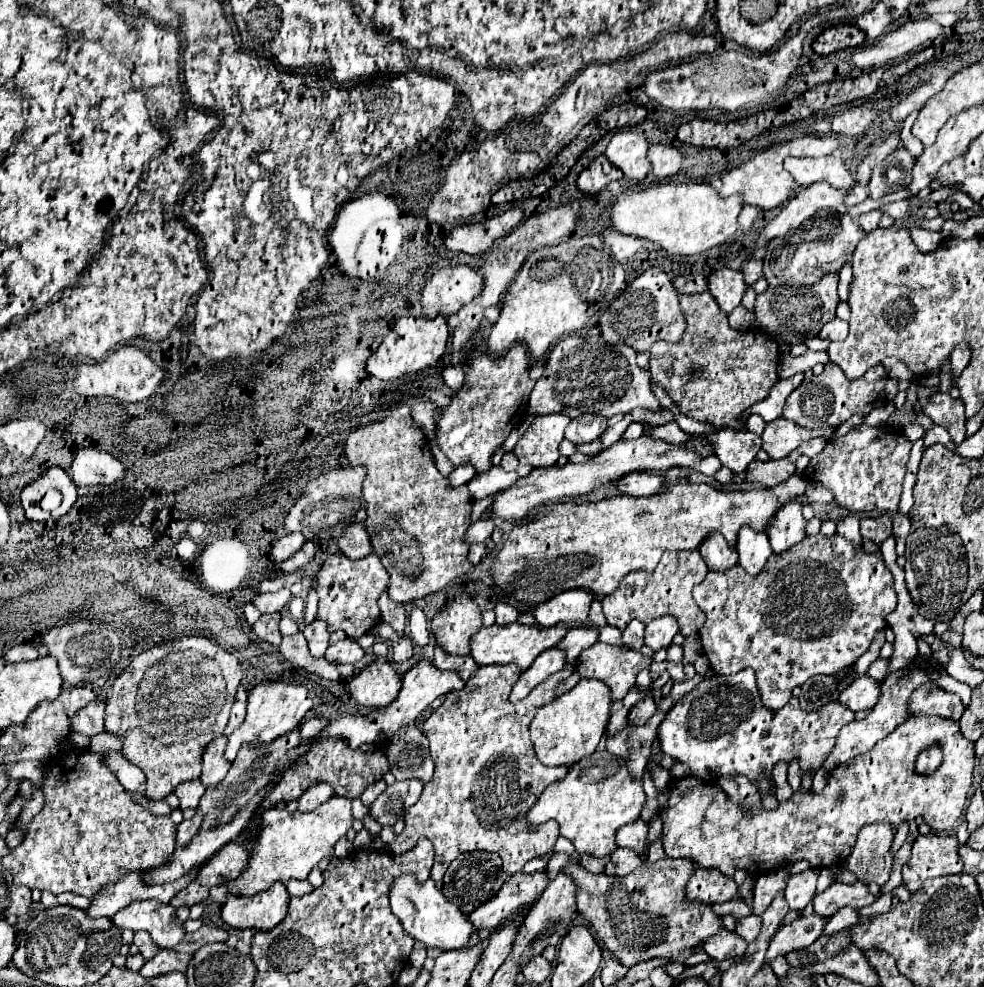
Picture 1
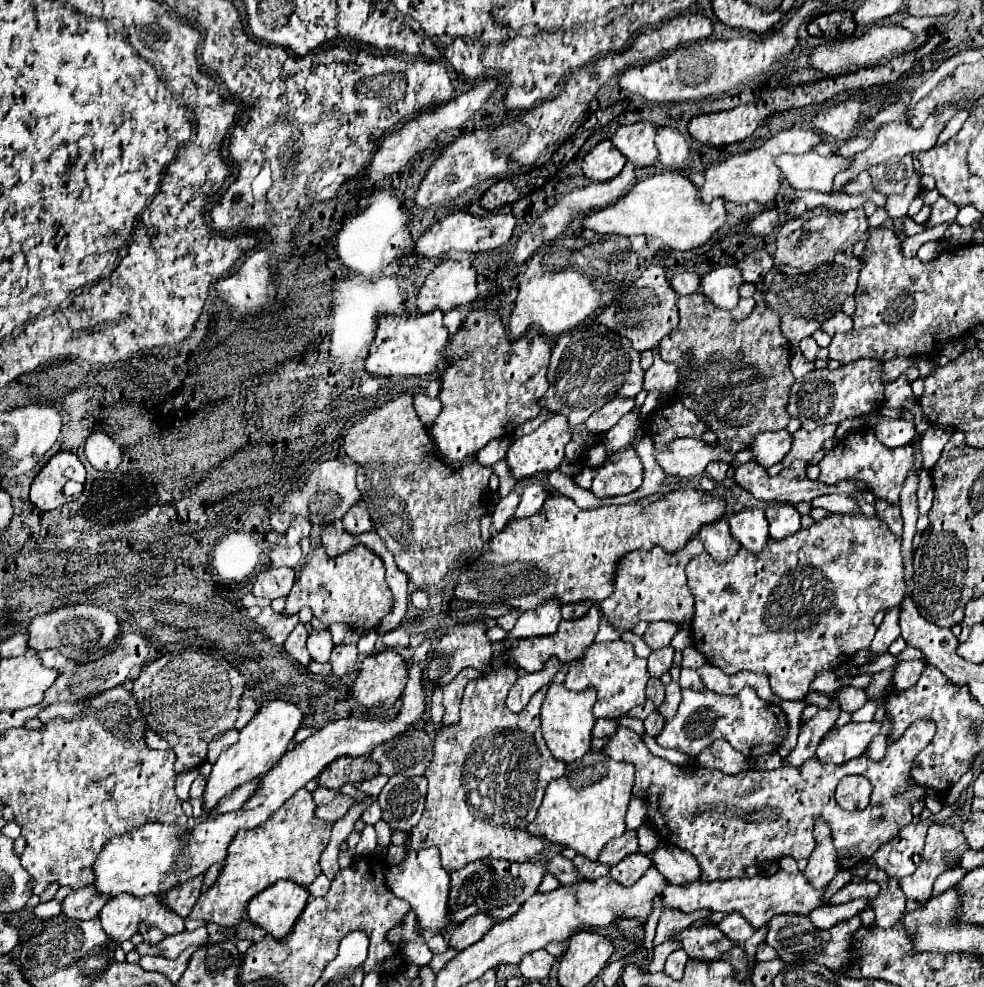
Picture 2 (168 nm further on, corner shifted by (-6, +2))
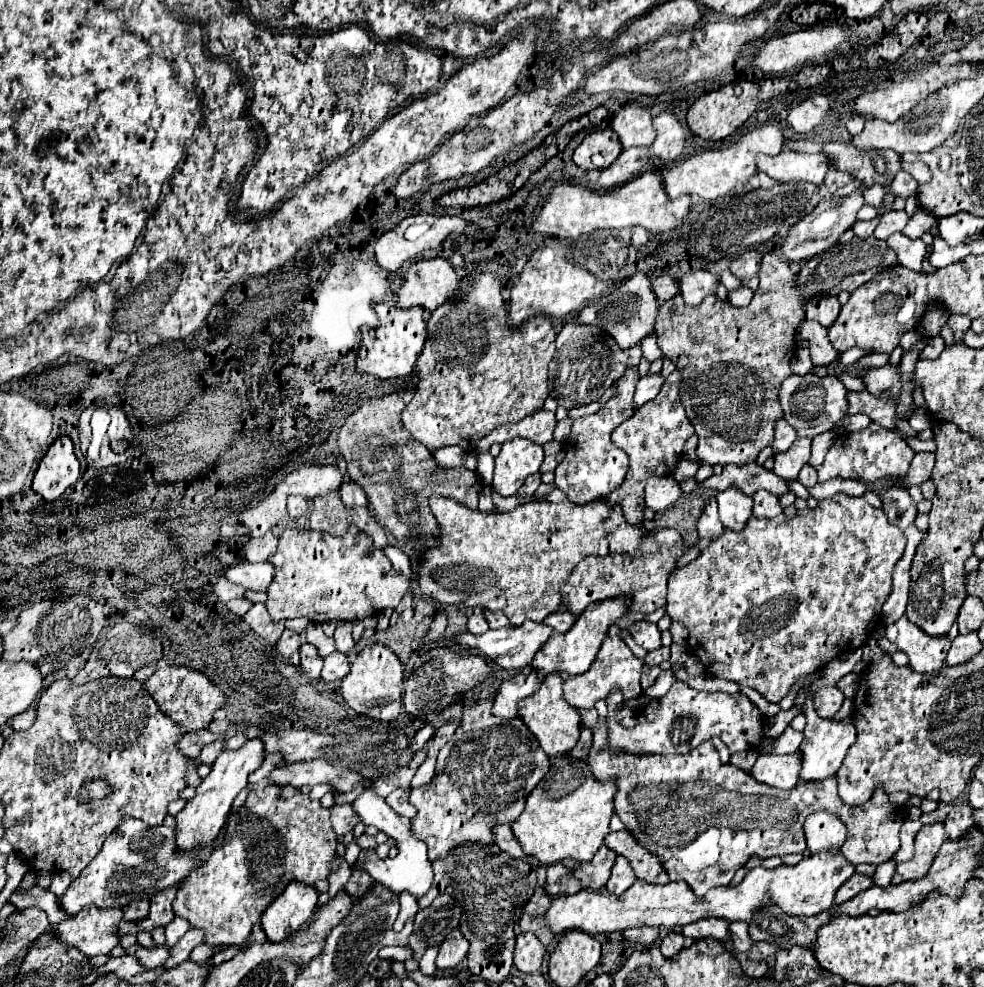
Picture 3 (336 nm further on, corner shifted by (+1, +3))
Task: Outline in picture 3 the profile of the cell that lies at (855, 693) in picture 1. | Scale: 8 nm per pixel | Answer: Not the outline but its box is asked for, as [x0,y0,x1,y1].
[813,686,845,718]

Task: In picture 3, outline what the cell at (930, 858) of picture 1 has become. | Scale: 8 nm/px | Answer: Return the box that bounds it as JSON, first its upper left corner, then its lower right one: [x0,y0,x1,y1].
[891,822,947,884]

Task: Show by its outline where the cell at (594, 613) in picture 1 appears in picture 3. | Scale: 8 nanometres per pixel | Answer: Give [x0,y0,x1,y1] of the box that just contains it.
[543,610,577,632]

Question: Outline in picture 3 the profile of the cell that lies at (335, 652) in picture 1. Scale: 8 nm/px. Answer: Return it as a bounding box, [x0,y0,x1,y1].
[321,652,349,682]

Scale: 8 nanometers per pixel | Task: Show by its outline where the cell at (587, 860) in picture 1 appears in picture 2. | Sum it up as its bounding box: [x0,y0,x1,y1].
[572,855,610,881]

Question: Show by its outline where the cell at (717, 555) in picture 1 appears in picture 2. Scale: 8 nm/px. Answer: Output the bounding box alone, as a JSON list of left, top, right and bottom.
[698,519,740,563]

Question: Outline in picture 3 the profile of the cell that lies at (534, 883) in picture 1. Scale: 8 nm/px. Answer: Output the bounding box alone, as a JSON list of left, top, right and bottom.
[437,930,469,970]

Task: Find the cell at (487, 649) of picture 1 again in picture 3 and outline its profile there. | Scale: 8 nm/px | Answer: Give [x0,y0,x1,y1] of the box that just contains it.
[531,598,625,676]

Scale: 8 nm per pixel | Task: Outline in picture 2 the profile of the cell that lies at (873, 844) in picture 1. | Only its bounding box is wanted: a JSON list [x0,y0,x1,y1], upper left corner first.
[870,821,930,879]

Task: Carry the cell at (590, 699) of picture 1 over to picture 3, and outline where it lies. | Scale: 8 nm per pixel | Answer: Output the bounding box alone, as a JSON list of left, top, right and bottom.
[519,672,581,756]

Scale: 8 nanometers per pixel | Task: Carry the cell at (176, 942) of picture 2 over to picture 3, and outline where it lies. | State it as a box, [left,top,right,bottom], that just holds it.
[127,944,169,966]

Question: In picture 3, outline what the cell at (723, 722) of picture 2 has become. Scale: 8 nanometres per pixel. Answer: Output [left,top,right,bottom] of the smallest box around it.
[609,682,765,754]

